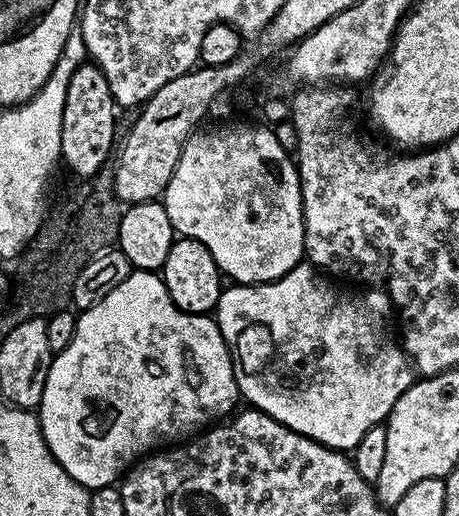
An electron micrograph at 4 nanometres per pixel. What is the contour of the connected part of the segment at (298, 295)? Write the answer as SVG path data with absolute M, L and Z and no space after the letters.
M302 260L286 276L273 282L257 282L255 286L232 284L221 289L220 299L216 302L214 317L220 325L224 343L232 351L234 369L236 372L236 388L241 399L244 398L249 407L266 412L274 420L278 420L286 428L298 432L304 438L313 438L331 450L351 452L356 449L358 440L370 432L370 428L381 425L387 419L388 413L394 408L398 396L406 392L414 381L414 367L404 353L403 345L398 341L394 329L394 307L388 298L388 293L379 288L356 288L356 291L343 290L343 285L337 284L329 275L319 271L311 262Z

